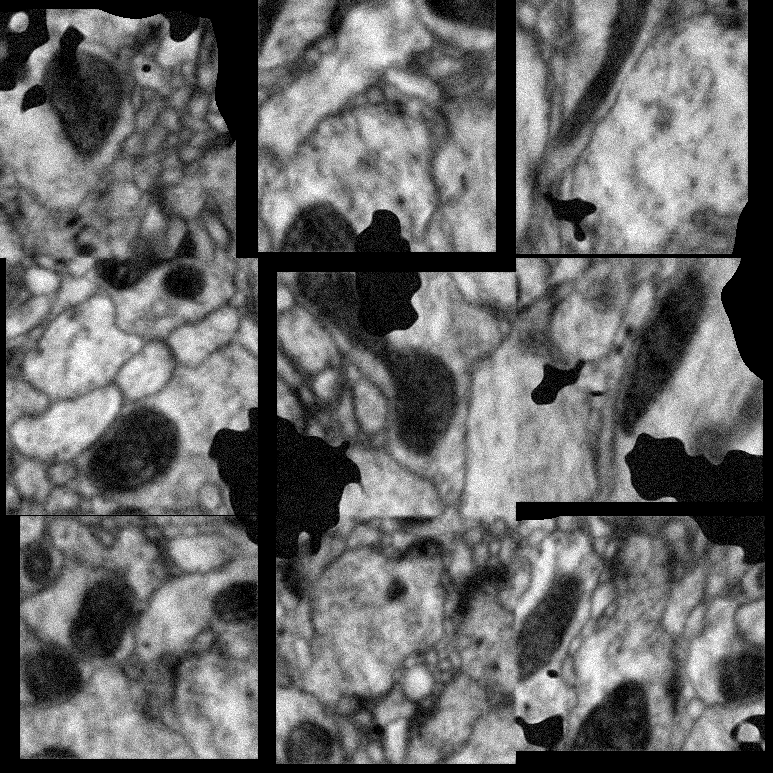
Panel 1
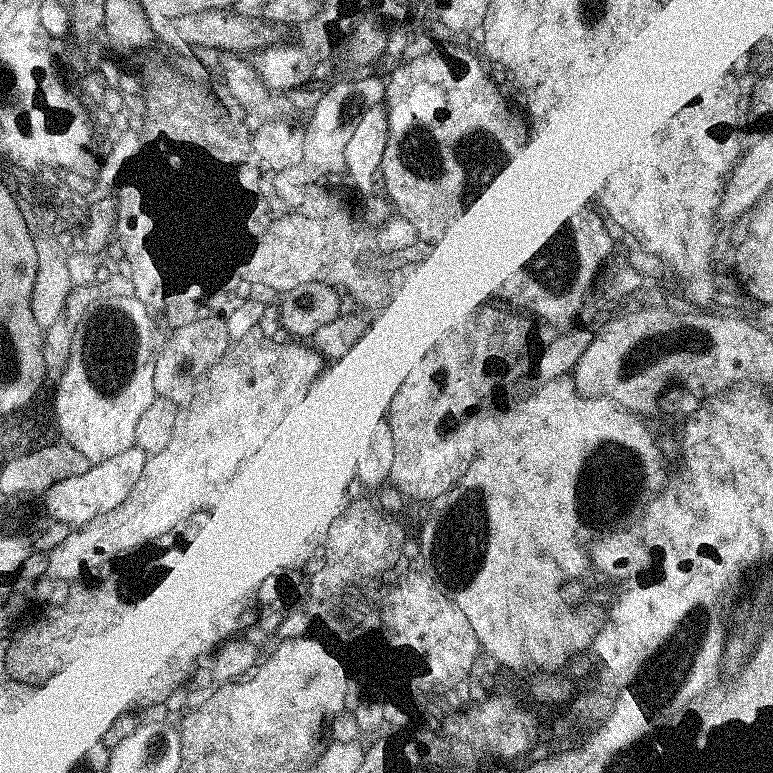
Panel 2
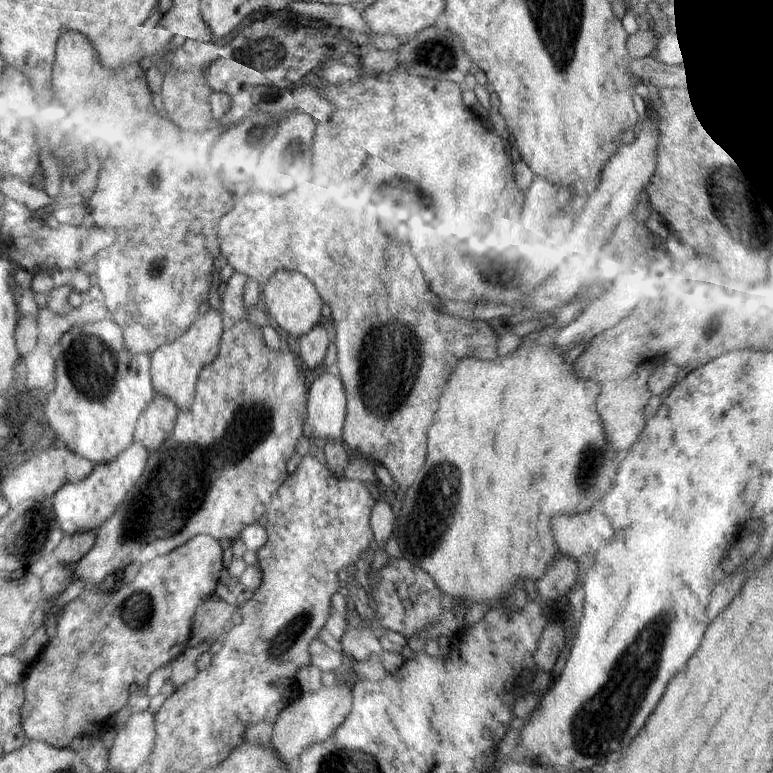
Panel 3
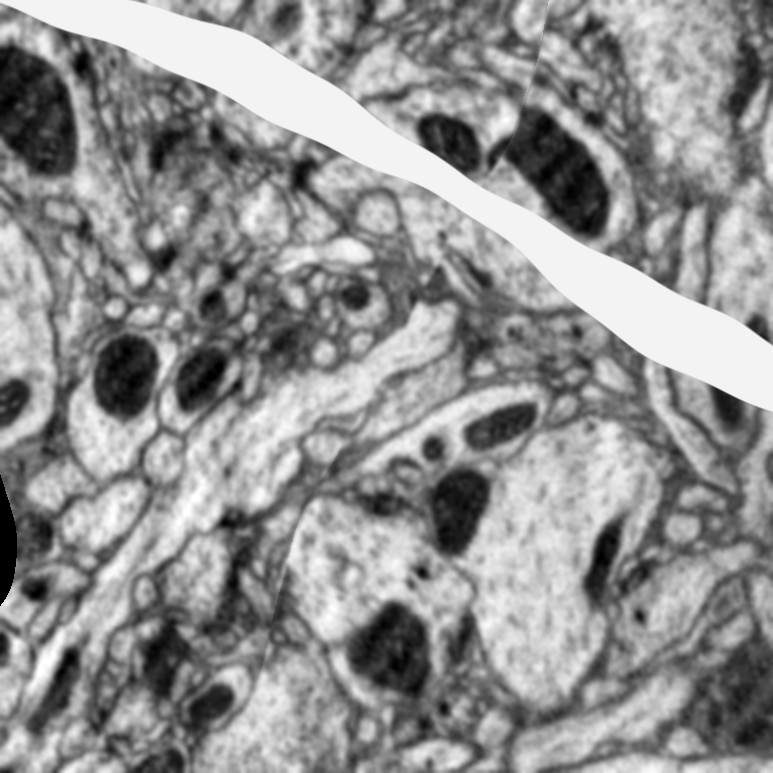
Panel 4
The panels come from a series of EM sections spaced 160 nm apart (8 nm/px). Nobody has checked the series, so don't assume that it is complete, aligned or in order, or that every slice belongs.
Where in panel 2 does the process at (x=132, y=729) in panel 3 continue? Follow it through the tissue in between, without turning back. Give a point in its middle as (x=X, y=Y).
(x=146, y=761)

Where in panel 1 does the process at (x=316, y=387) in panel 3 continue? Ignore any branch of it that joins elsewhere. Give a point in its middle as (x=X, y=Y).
(x=370, y=408)

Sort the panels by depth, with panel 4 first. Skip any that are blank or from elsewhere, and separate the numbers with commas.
4, 2, 3, 1

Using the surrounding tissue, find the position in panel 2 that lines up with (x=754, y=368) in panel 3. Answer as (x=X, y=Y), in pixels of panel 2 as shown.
(x=751, y=387)

